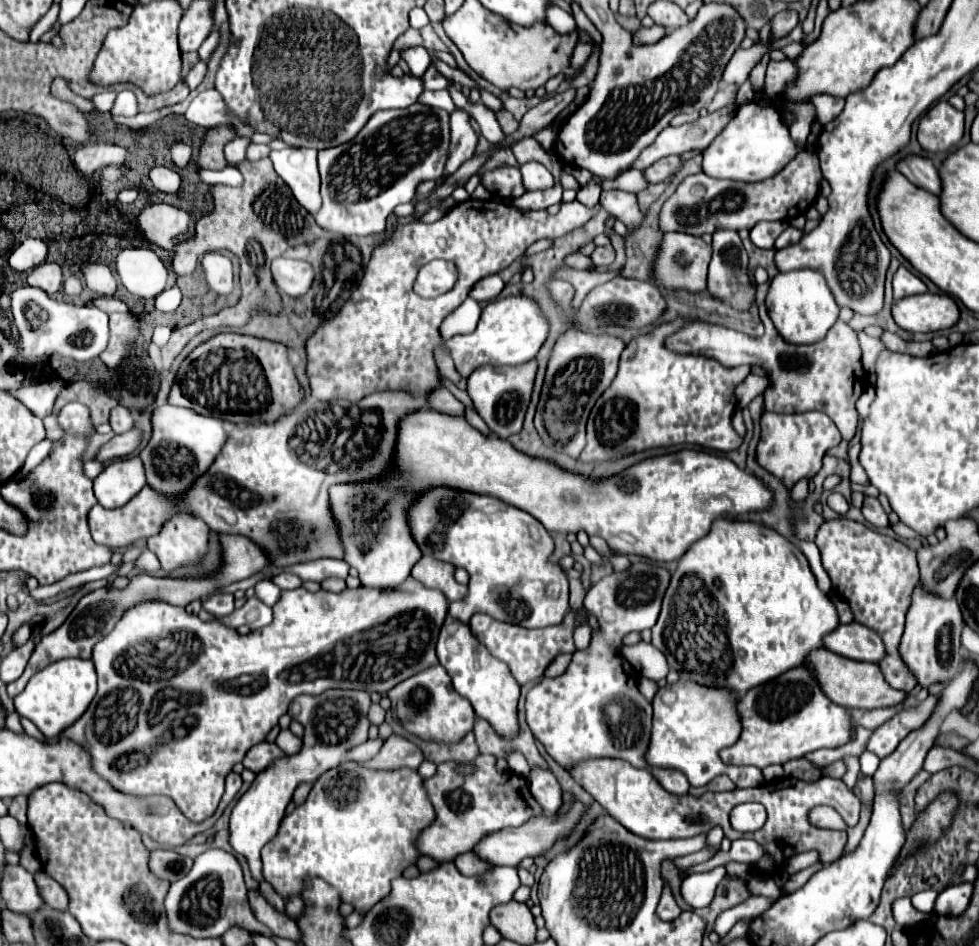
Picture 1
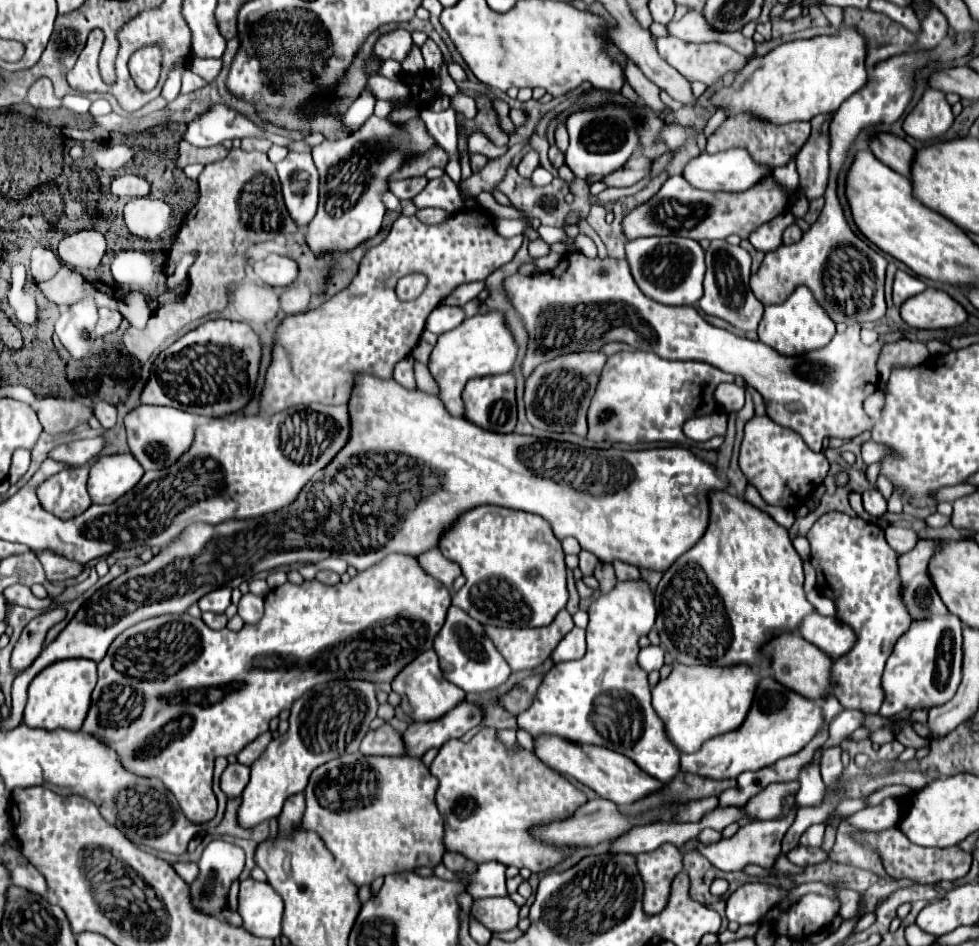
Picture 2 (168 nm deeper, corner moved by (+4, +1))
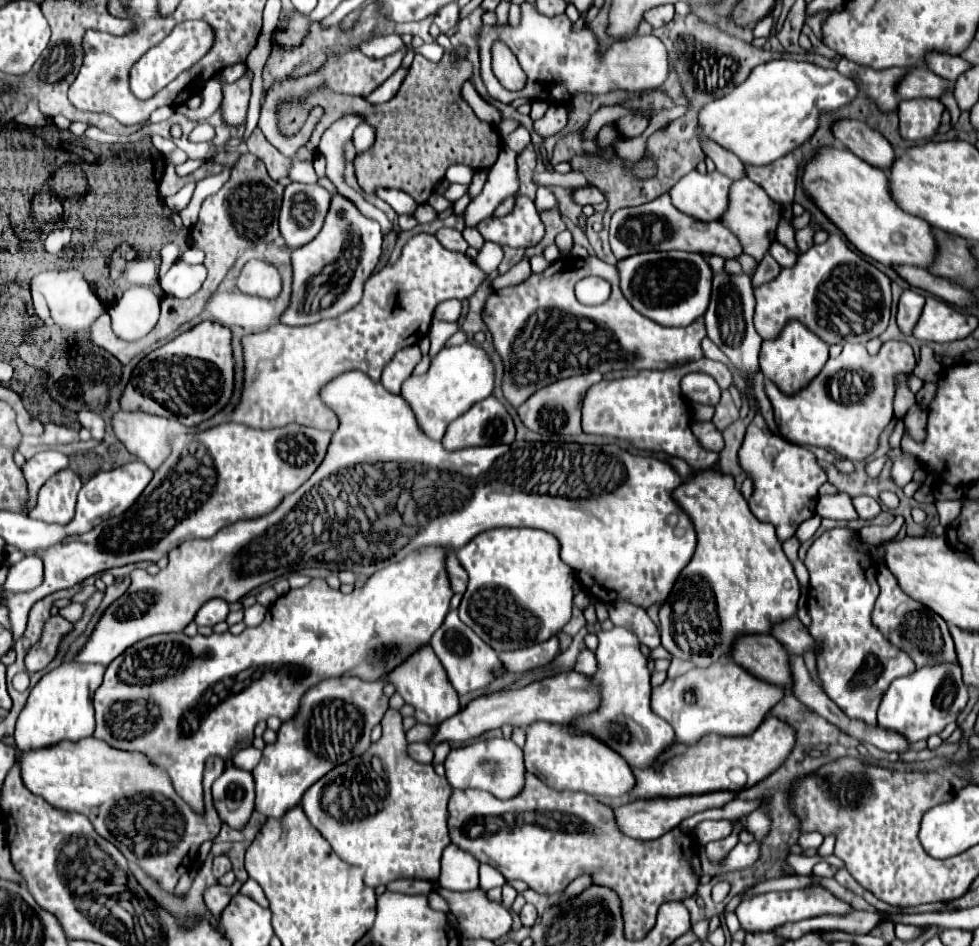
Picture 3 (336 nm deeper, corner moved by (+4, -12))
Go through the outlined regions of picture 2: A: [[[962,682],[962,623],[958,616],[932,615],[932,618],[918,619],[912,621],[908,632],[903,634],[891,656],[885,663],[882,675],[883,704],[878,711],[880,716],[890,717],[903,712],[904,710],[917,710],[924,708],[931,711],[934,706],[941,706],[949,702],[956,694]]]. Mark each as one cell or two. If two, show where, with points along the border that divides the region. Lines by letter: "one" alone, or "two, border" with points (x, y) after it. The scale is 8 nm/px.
A: one

